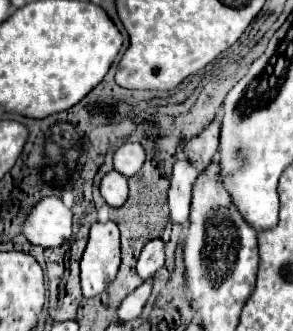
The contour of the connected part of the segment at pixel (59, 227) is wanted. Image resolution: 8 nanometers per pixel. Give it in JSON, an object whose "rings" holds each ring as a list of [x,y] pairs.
{"rings":[[[56,196],[42,198],[24,222],[24,236],[42,248],[56,248],[72,236],[72,210]]]}

